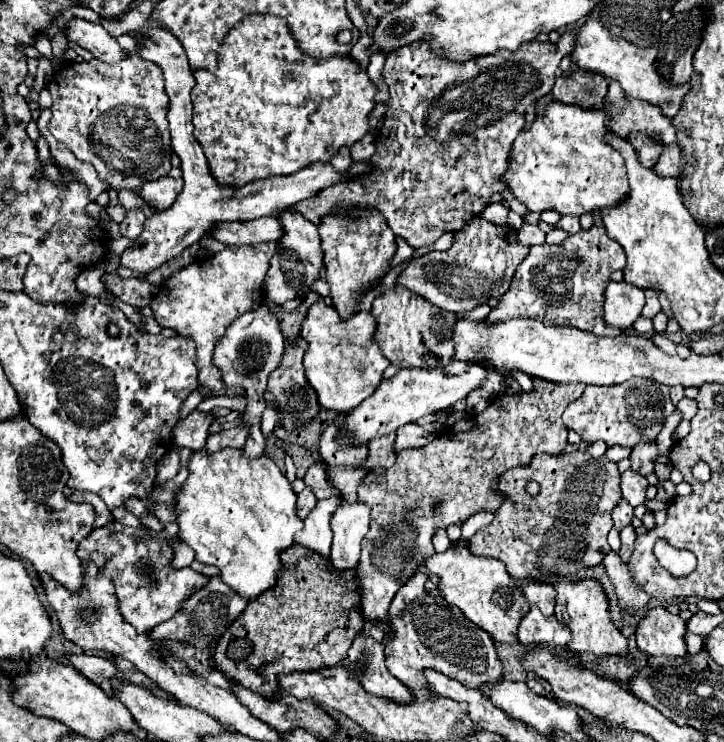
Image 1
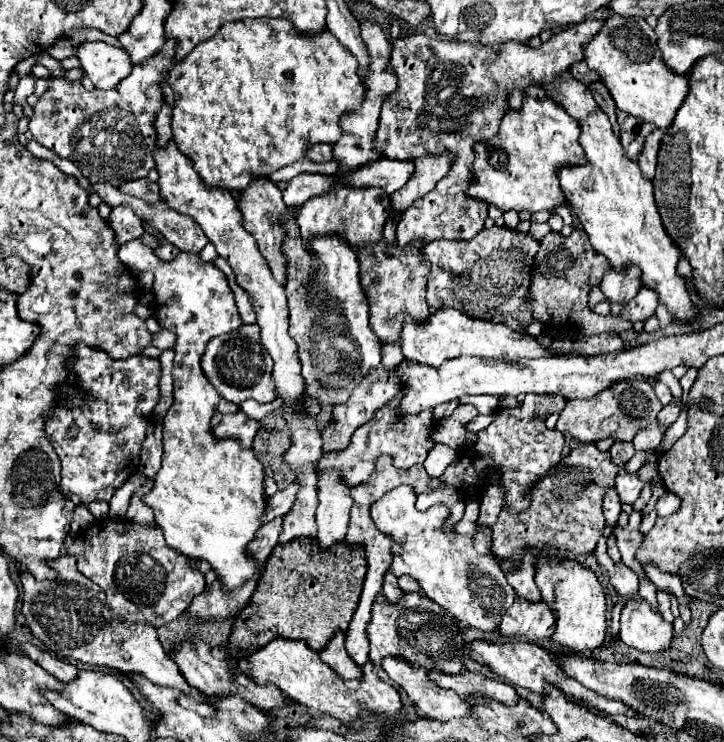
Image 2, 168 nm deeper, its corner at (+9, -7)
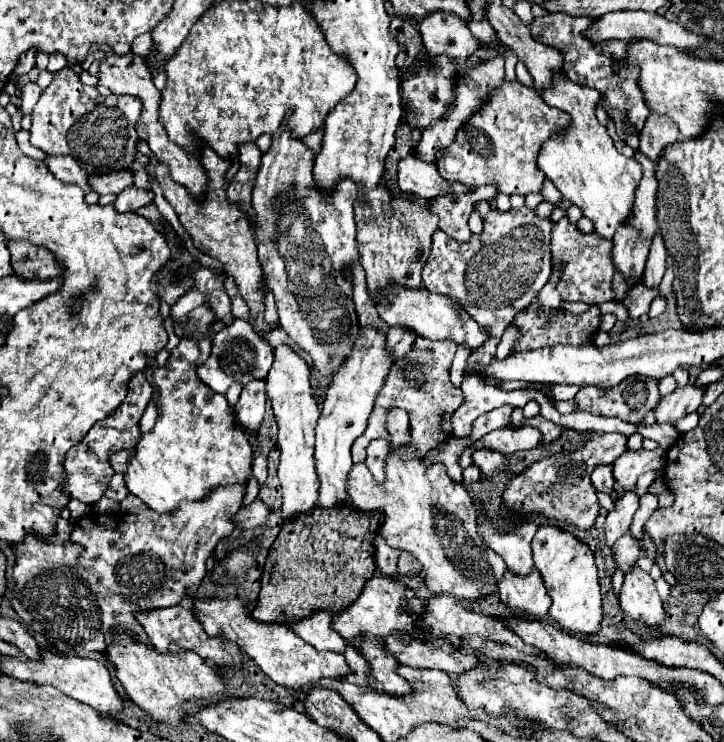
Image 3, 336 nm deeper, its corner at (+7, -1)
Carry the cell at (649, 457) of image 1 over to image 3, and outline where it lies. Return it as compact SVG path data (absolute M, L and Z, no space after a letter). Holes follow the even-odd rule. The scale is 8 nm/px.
M685 386L685 388L677 388L675 392L671 392L669 396L665 396L655 412L657 424L659 422L673 422L677 424L685 414L695 412L701 406L701 398L703 398L703 388L695 388L695 386Z

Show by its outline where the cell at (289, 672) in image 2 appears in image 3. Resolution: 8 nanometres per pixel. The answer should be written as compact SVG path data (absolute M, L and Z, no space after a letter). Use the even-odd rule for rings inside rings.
M195 600L195 614L209 636L221 636L235 642L273 682L289 690L311 690L325 678L341 678L347 672L343 654L319 652L301 640L285 624L261 624L249 614L241 600Z

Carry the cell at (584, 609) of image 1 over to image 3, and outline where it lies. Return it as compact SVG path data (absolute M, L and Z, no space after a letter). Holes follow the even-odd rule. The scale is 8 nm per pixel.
M541 526L533 538L533 560L549 596L553 598L549 616L559 624L559 628L569 634L597 634L601 630L603 608L593 552L573 534L563 532L557 526Z

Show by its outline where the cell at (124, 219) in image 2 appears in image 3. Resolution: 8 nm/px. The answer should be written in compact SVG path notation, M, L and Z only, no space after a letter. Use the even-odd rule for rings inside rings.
M129 186L129 190L123 190L117 196L115 210L117 212L137 212L139 208L143 208L151 202L153 202L153 192L151 190L139 190L135 186Z

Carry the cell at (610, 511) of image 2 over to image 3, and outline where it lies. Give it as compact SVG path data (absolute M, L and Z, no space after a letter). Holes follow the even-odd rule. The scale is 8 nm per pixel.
M599 466L597 470L593 470L591 480L593 480L593 486L595 486L599 492L605 492L605 494L611 494L611 492L613 492L615 478L613 478L611 466Z

